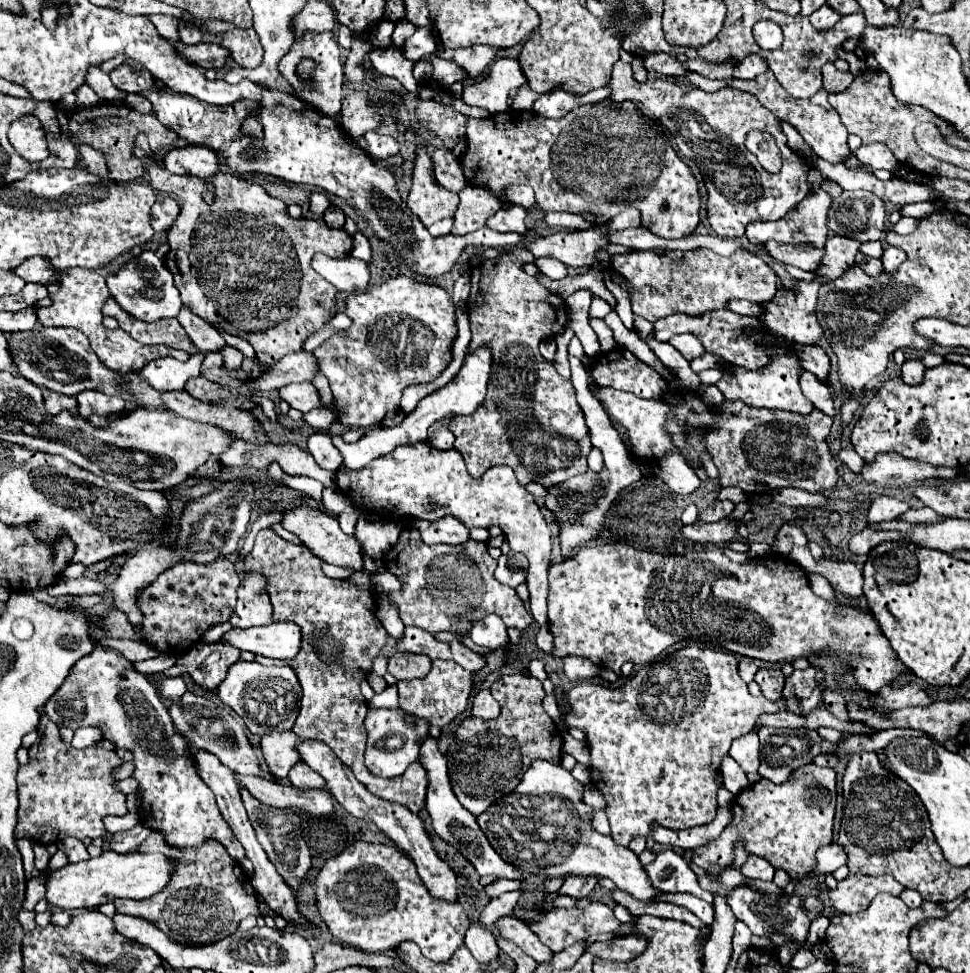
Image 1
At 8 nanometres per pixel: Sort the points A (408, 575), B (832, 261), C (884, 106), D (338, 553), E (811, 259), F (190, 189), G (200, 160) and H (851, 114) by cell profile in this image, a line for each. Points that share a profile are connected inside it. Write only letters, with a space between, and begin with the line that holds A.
A
B
C H
D
E
F
G

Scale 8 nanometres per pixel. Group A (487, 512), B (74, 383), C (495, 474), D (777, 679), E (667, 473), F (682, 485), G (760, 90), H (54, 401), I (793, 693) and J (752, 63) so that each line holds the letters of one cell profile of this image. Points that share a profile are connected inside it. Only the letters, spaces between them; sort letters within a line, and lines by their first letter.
A C
B
D
E F
G
H
I
J

